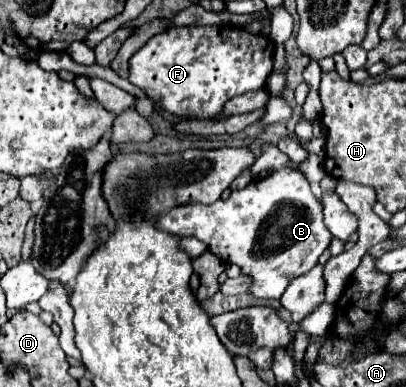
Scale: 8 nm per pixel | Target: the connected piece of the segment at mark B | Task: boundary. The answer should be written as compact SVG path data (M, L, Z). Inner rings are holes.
M282 168L264 180L250 182L244 190L232 192L228 200L174 206L158 218L158 226L170 234L196 236L224 264L238 264L242 274L252 278L250 294L256 298L280 298L292 278L318 264L320 254L334 238L324 226L322 210L324 206L312 194L304 176L298 170Z

